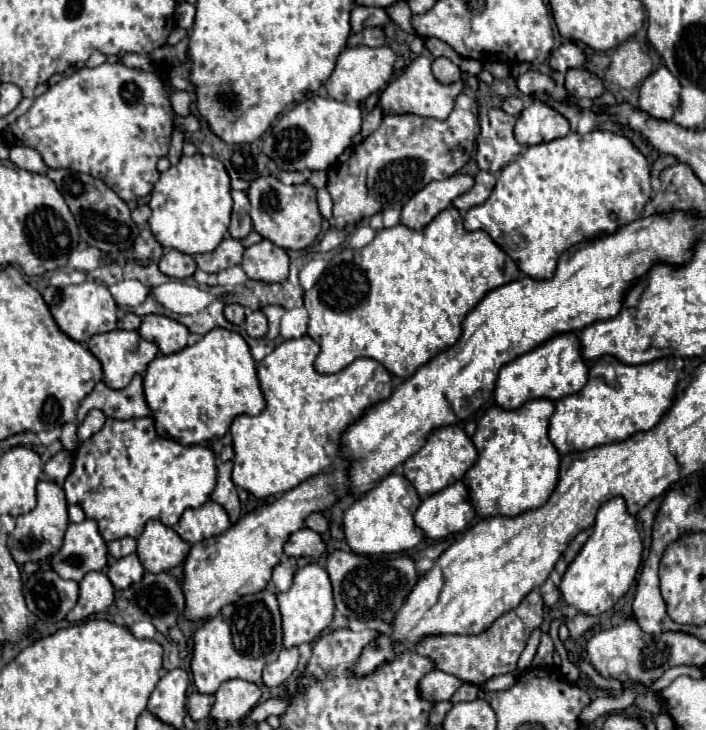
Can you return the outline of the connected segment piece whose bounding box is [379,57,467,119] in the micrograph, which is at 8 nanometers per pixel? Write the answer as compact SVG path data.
M417 57L401 77L397 77L395 81L389 83L389 87L383 91L379 105L385 113L413 113L413 115L421 115L421 117L435 117L435 119L445 119L459 93L463 93L467 87L465 83L459 79L453 85L441 85L433 73L431 73L431 61L425 57Z

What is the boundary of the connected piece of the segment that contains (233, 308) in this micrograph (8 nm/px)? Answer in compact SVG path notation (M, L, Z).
M229 303L225 305L225 319L233 325L241 325L245 321L245 309L239 303Z

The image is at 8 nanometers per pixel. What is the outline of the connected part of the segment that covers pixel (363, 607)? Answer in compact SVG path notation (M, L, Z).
M339 549L327 555L325 569L333 585L335 609L347 619L361 619L361 621L379 617L383 623L389 623L393 619L393 613L403 605L405 595L415 587L419 579L415 563L407 557L357 555Z

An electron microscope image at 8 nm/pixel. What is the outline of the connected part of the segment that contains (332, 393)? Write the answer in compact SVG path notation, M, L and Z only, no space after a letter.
M309 335L299 337L299 339L293 339L293 341L287 339L287 341L283 341L281 345L277 345L271 355L267 355L263 361L257 363L257 377L259 377L263 395L265 395L265 399L267 399L265 409L263 409L259 415L255 415L255 417L245 417L245 415L243 415L243 417L235 417L233 423L231 423L231 429L229 429L229 431L231 431L233 451L235 451L235 459L233 459L233 483L235 483L237 487L241 487L241 489L253 493L253 495L259 497L259 499L269 497L269 495L277 495L277 493L285 493L285 491L297 487L301 481L305 481L305 479L309 479L309 477L313 477L313 475L319 475L319 473L331 469L333 463L339 459L339 437L341 437L341 433L343 433L353 421L357 421L357 419L363 415L363 411L365 411L367 407L375 405L377 401L387 399L387 397L391 395L391 391L393 391L391 373L389 373L379 361L375 361L375 359L355 359L355 361L353 361L351 365L347 365L341 373L321 375L321 373L317 373L315 367L313 367L313 361L315 361L317 355L319 355L319 345L317 345Z

